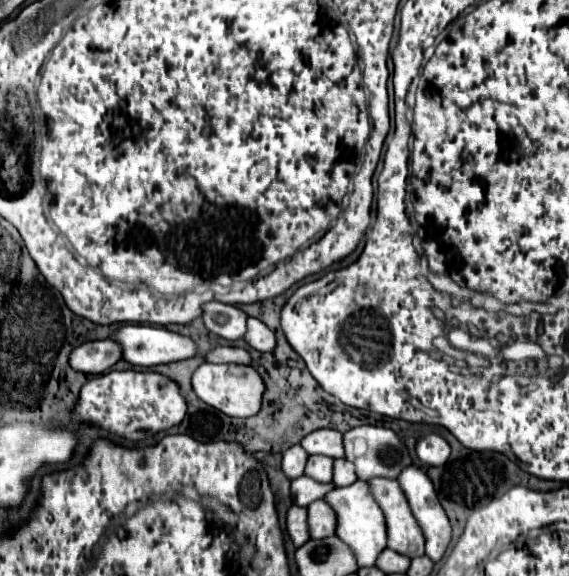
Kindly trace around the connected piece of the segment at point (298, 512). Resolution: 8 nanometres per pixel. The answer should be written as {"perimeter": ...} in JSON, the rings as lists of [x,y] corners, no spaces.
{"perimeter":[[[292,505],[286,517],[286,529],[288,535],[292,537],[294,545],[300,547],[310,539],[310,531],[308,531],[308,509],[306,507],[298,507]]]}

